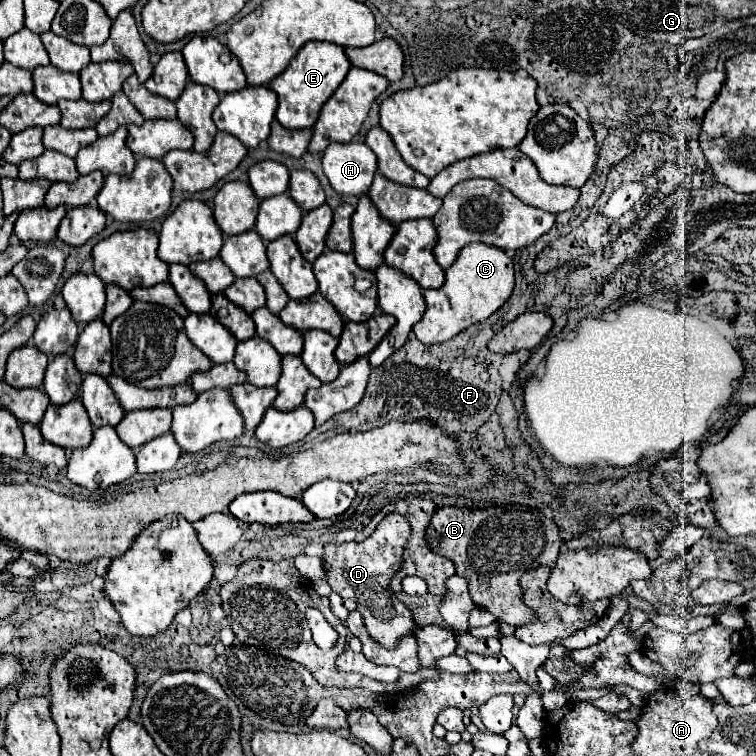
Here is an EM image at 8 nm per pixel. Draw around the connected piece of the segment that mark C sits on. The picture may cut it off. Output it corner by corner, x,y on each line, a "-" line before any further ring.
469,243
457,257
457,261
445,271
445,283
439,289
423,291
427,311
419,323
413,325
413,333
417,329
417,339
425,345
443,343
457,333
465,331
473,323
479,323
491,317
511,295
513,291
513,261
499,247
487,243

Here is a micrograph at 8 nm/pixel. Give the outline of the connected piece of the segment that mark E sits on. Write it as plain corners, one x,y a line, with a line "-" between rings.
309,41
305,47
299,49
297,57
291,59
287,69
269,83
269,87
273,87
279,97
279,107
275,113
277,121
287,129
313,127
323,103
333,95
333,91
345,79
349,69
351,61
345,55
343,47
327,41

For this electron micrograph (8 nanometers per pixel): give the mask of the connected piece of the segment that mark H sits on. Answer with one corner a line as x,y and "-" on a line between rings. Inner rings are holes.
361,141
331,143
323,153
323,171
339,195
363,195
377,171
375,153

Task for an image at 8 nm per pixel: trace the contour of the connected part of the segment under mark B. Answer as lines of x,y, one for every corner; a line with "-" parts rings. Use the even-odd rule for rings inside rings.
437,509
427,531
425,541
429,541
429,549
437,555
443,555
455,563
457,575
469,579
469,593
473,597
473,603
477,607
487,609
493,613
501,623
521,627
527,623
533,623
537,619
537,613
529,609
523,603
523,593
519,587
519,577
529,571
537,569
541,565
555,565
561,539
559,539
559,527
555,521
545,513
533,513
529,509

